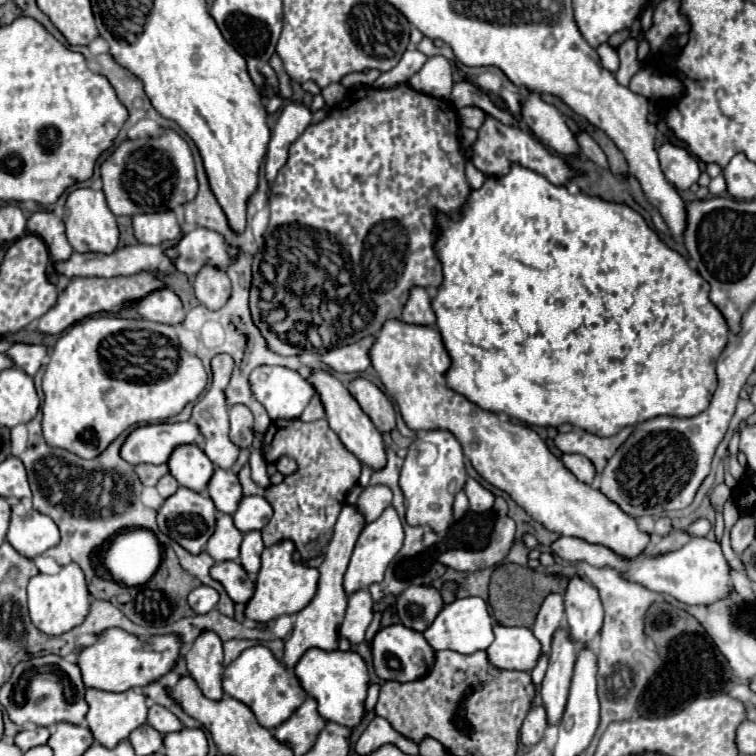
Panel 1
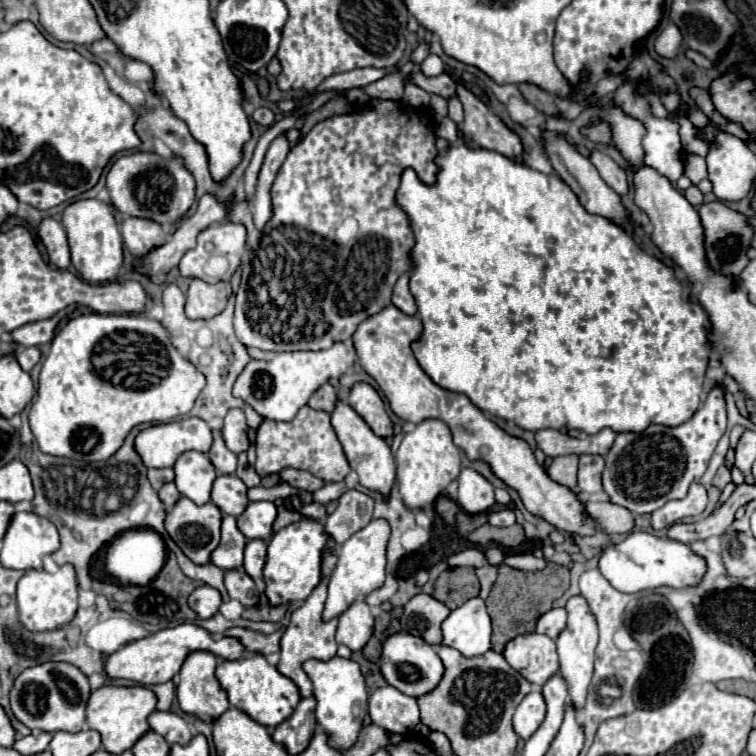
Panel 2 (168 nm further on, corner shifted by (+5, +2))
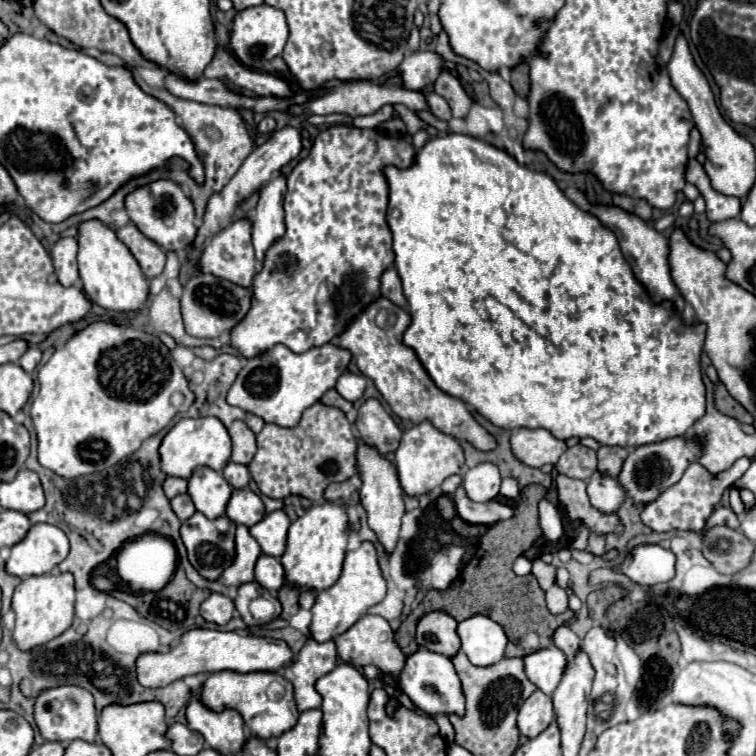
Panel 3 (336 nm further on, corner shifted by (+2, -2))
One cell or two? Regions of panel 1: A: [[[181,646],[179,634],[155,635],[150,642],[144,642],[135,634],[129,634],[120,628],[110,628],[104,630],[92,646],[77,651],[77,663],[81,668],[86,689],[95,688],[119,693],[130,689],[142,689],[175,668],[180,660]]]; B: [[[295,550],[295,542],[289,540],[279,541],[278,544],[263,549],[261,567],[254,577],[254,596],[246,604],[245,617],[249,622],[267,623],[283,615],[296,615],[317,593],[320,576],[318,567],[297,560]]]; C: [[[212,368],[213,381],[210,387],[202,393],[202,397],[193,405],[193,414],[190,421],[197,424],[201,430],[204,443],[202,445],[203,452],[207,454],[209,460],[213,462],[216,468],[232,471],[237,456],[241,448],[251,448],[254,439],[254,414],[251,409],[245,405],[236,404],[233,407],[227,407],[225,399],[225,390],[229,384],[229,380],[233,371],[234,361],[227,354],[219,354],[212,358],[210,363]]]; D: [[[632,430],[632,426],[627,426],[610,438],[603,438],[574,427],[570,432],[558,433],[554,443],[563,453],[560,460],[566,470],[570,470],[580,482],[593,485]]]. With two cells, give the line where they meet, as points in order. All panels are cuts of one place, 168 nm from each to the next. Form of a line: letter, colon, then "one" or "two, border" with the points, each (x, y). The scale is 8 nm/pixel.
A: one
B: one
C: two, border (230, 407), (228, 409), (228, 437), (240, 448)
D: two, border (563, 455), (565, 453), (581, 453), (593, 464), (598, 474)

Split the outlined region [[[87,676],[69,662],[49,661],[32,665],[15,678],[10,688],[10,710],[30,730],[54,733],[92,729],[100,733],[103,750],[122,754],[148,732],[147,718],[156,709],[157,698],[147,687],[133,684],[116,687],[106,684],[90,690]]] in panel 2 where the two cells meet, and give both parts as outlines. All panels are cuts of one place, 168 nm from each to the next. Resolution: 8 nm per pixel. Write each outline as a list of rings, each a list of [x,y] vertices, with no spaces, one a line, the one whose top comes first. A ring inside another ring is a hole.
[[[49,661],[32,665],[15,678],[10,688],[10,710],[30,730],[54,733],[80,732],[86,728],[86,705],[90,696],[87,676],[69,662]]]
[[[106,684],[90,691],[86,705],[86,728],[100,733],[103,750],[110,754],[122,754],[131,750],[136,740],[148,732],[147,718],[156,709],[157,698],[147,687],[133,684],[130,687],[116,687]]]

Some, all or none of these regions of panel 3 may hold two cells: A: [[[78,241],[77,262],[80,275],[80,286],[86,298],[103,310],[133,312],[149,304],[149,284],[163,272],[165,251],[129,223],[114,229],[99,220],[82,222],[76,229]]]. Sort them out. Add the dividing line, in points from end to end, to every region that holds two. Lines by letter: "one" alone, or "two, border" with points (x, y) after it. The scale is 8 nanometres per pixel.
A: two, border (115, 229), (114, 234), (134, 257), (140, 270), (149, 281)

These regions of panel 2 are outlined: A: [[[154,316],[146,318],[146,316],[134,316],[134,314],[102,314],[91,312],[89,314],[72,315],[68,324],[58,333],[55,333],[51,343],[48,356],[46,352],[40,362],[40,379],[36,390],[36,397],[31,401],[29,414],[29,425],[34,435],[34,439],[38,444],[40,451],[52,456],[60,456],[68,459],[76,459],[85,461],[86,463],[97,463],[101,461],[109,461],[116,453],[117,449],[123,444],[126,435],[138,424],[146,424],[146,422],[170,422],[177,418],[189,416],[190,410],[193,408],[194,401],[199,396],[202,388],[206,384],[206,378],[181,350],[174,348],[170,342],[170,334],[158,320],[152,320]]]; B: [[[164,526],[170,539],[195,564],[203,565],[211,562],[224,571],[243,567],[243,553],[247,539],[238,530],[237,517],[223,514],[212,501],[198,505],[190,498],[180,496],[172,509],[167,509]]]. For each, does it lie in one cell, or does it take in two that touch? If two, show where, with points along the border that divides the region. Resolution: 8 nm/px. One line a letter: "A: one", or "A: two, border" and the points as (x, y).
A: one
B: two, border (223, 514), (220, 520), (219, 542), (210, 552), (210, 561)

